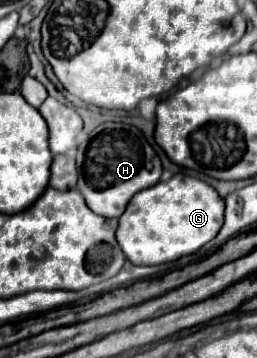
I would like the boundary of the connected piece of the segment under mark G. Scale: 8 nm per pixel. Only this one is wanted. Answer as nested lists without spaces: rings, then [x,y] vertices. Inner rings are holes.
[[[175,174],[171,180],[159,182],[129,200],[119,218],[115,238],[125,258],[137,266],[173,262],[197,252],[203,244],[215,238],[223,226],[223,210],[223,198],[213,186],[189,174]]]

